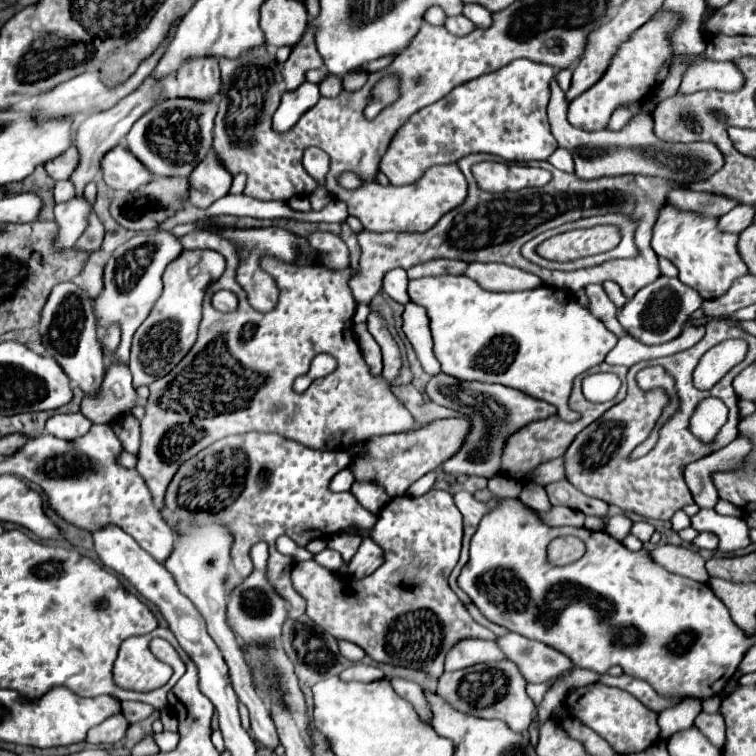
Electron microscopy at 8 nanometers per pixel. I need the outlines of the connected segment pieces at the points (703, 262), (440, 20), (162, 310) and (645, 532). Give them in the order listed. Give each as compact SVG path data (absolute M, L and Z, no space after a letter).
M670 202L658 210L658 220L654 224L654 252L668 258L678 268L678 278L694 288L704 300L726 294L734 280L748 274L748 266L738 252L738 234L722 232L718 228L718 218L714 216L678 210Z
M428 8L424 20L428 24L434 24L434 26L444 26L444 20L446 20L446 14L442 8Z
M184 250L164 272L164 292L154 304L150 316L140 324L132 342L130 368L133 386L148 386L150 382L166 376L192 348L202 318L202 300L206 288L216 282L226 268L222 254L212 250Z
M634 522L630 528L630 534L634 534L640 542L648 542L652 532L654 532L654 526L648 522Z

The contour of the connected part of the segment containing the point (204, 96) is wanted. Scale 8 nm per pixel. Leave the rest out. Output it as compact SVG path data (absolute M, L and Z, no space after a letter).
M192 60L176 74L178 98L190 98L198 102L212 100L220 90L218 60Z

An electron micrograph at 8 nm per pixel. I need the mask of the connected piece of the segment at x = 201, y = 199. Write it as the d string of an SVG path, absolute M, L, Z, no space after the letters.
M212 150L190 176L190 204L196 208L208 208L218 198L226 196L232 184L232 174L220 164L218 154Z

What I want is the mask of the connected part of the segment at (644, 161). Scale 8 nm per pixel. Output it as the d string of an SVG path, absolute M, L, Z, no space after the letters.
M556 78L550 82L550 102L548 102L548 122L552 126L552 136L556 138L558 146L568 148L574 154L576 174L580 178L600 178L604 174L644 174L644 176L660 176L678 186L688 186L692 182L700 182L714 174L722 166L722 156L714 144L708 142L692 142L692 144L668 144L654 136L652 126L654 120L650 114L636 116L630 120L620 132L600 130L600 132L584 132L574 128L566 120L568 100L560 90Z

